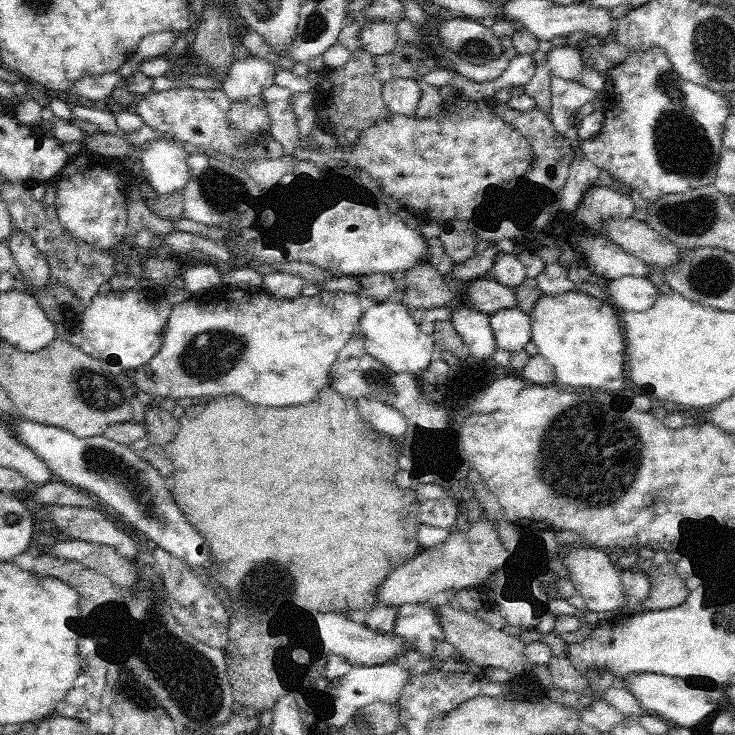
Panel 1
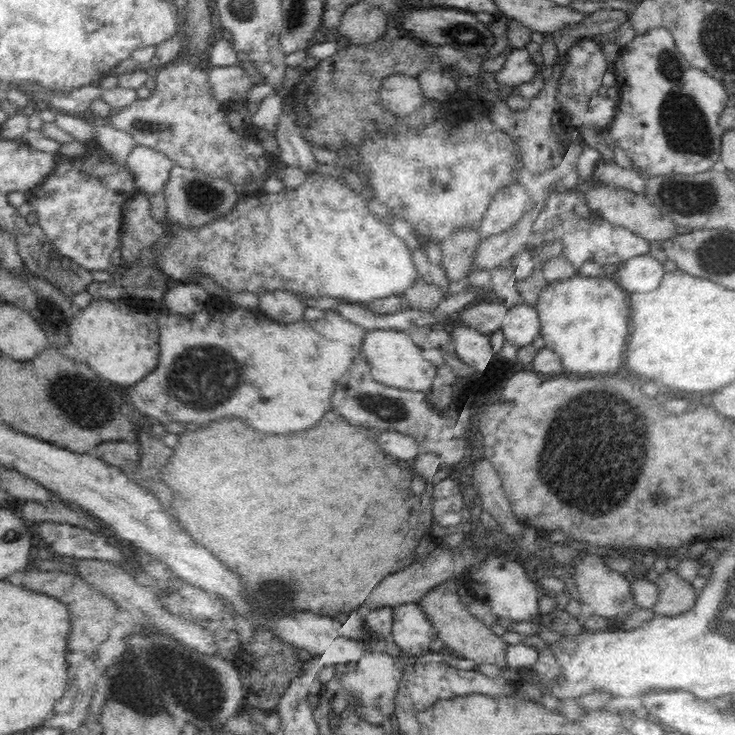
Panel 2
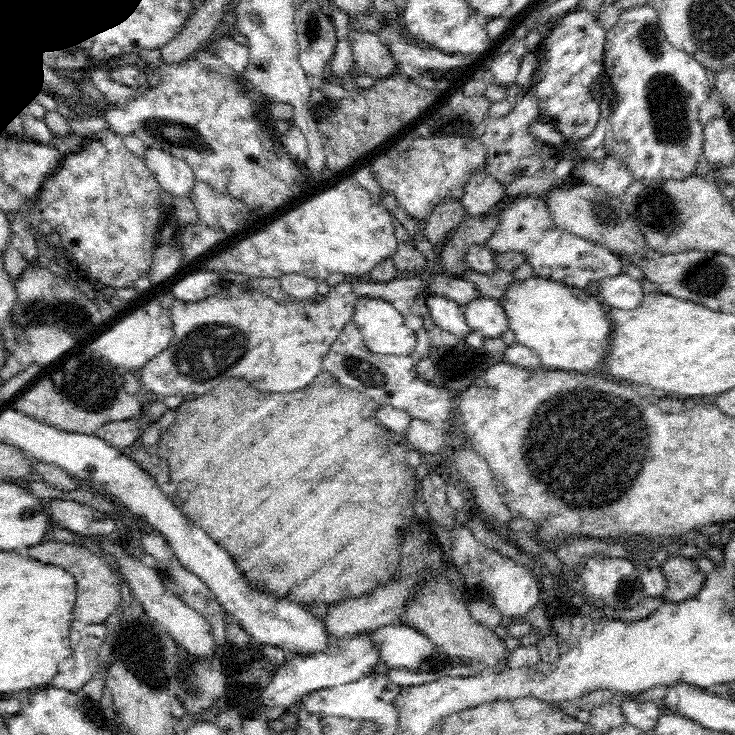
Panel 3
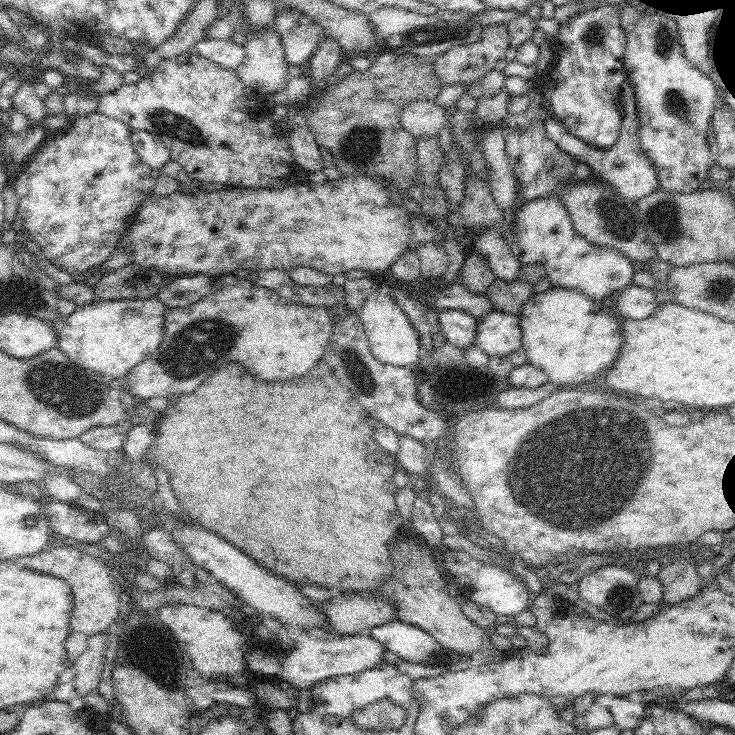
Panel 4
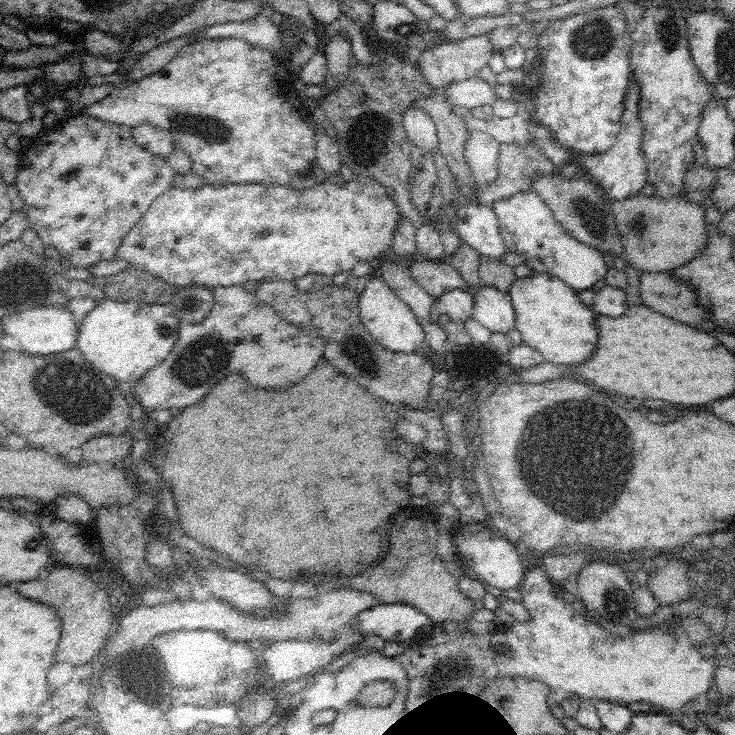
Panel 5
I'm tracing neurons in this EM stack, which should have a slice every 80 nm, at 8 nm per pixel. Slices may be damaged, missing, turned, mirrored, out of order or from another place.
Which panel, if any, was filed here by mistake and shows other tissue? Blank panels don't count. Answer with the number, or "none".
none

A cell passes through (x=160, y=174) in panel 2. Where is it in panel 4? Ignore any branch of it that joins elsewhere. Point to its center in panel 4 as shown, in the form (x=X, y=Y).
(x=150, y=147)

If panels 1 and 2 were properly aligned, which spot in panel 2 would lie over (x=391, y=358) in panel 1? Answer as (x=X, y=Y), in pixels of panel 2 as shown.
(x=397, y=384)

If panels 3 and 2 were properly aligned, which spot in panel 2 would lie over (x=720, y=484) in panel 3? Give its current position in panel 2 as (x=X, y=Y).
(x=717, y=499)

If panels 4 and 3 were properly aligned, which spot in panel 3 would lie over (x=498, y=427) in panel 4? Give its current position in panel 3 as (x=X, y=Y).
(x=503, y=401)

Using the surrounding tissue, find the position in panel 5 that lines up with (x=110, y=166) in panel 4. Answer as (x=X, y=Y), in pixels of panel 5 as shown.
(x=115, y=167)

